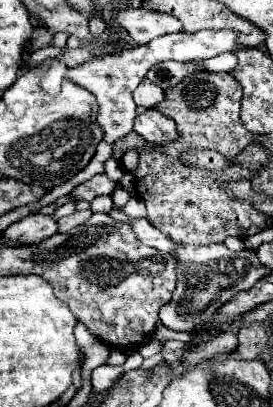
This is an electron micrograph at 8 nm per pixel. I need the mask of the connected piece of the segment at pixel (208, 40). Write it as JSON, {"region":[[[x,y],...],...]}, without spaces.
{"region":[[[221,29],[221,31],[197,31],[197,33],[169,33],[163,37],[153,39],[149,45],[139,45],[139,47],[129,47],[113,53],[101,53],[95,55],[91,61],[85,61],[77,67],[67,67],[61,61],[53,61],[49,71],[41,77],[41,89],[45,89],[49,95],[57,95],[61,91],[61,81],[69,79],[87,91],[91,91],[97,97],[99,103],[99,117],[97,123],[105,131],[105,141],[115,143],[119,137],[127,135],[133,131],[133,119],[135,119],[135,101],[131,93],[135,87],[141,83],[141,79],[147,75],[147,71],[159,63],[159,61],[195,61],[195,59],[209,59],[225,51],[233,51],[239,45],[235,43],[235,33],[231,29]]]}

